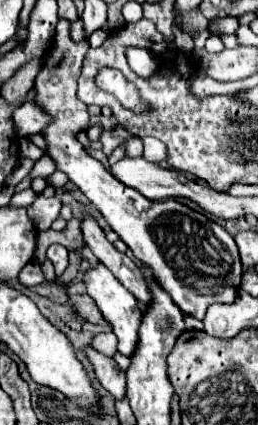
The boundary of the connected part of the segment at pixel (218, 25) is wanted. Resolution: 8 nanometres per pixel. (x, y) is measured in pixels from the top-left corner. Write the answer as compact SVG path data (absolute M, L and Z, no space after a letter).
M225 17L225 19L215 19L213 23L209 23L209 31L211 31L211 35L215 35L215 29L219 31L219 33L227 33L227 35L233 35L235 31L237 31L237 27L239 27L239 23L237 23L237 19L233 17Z

